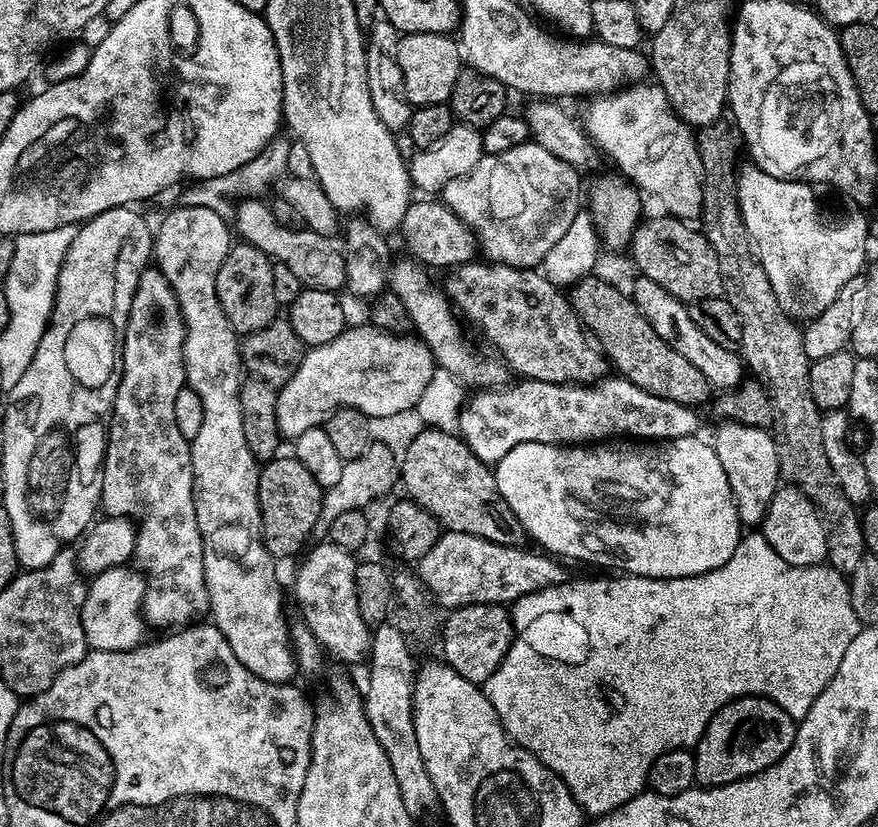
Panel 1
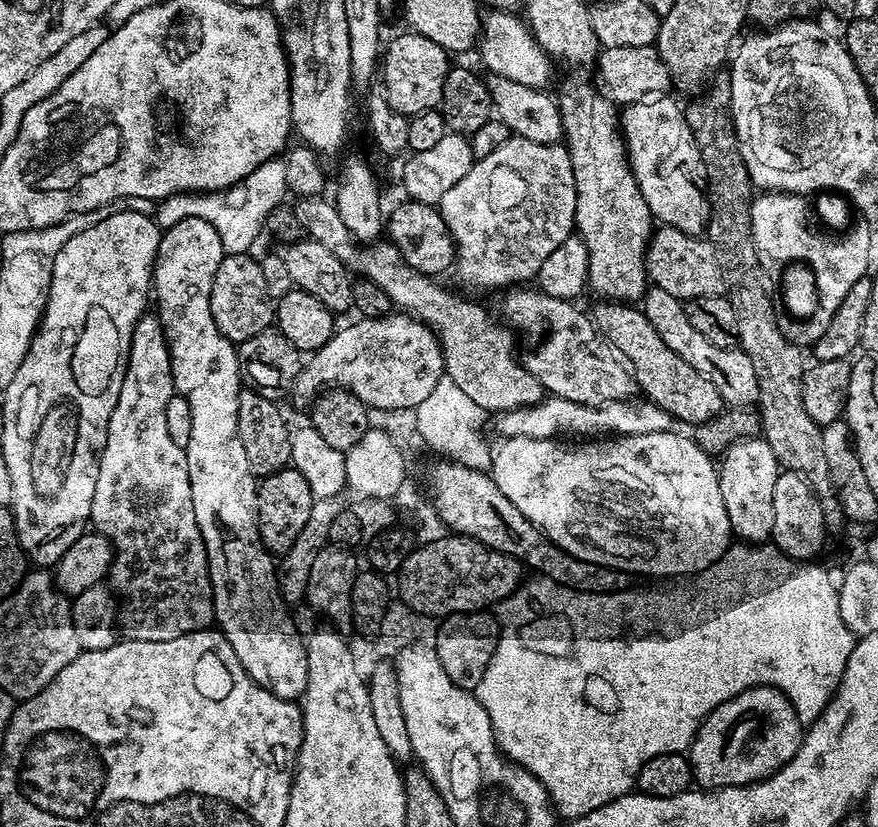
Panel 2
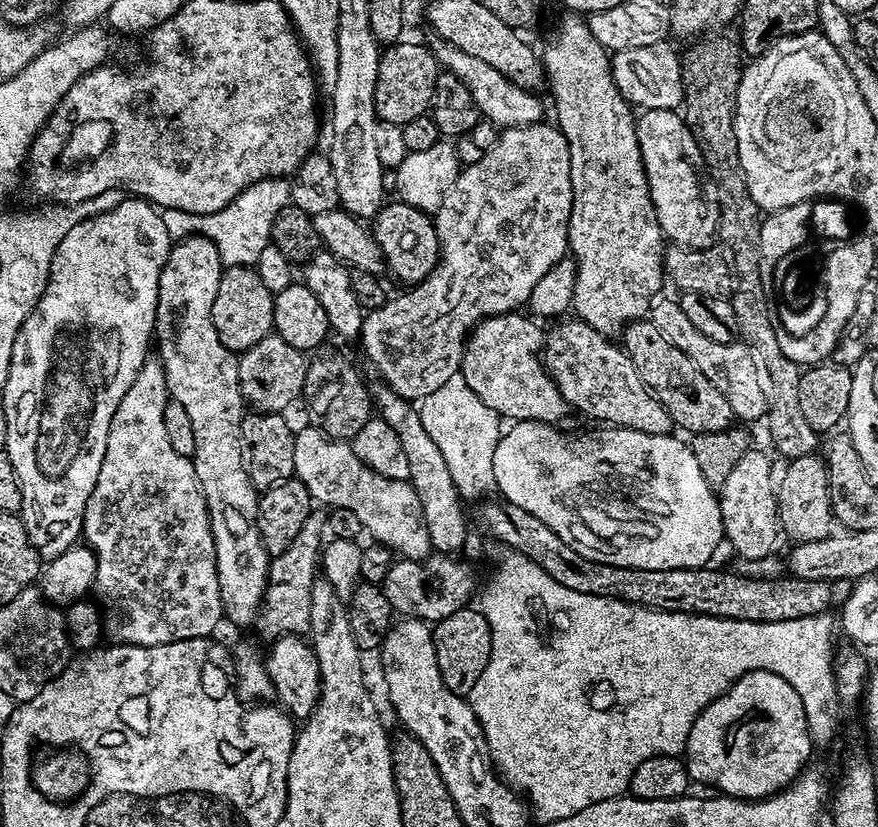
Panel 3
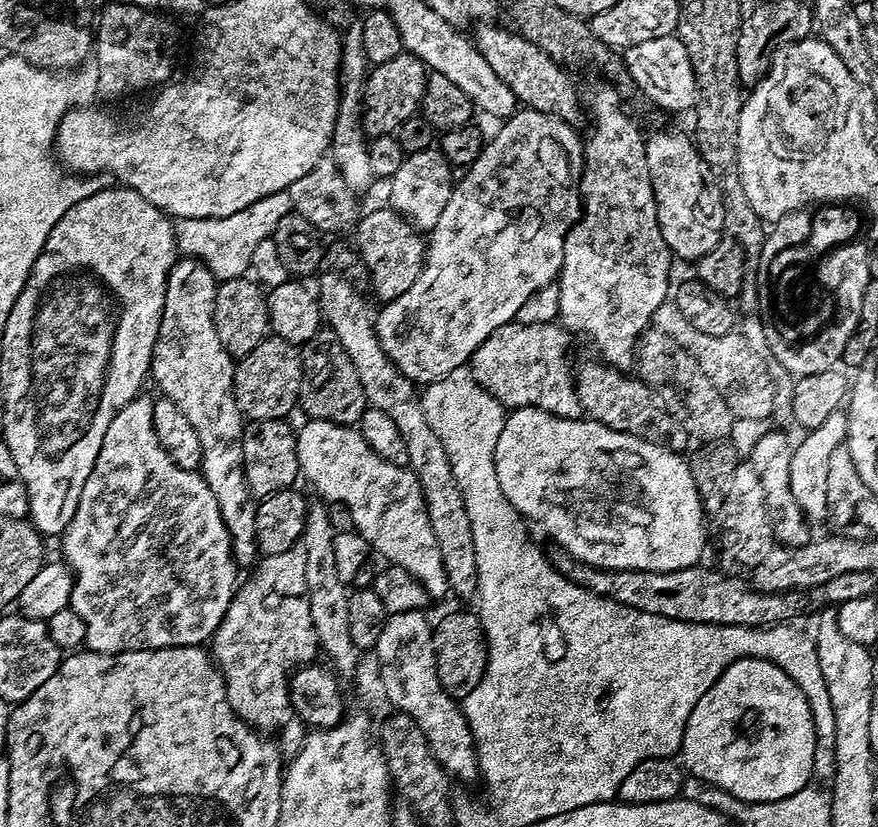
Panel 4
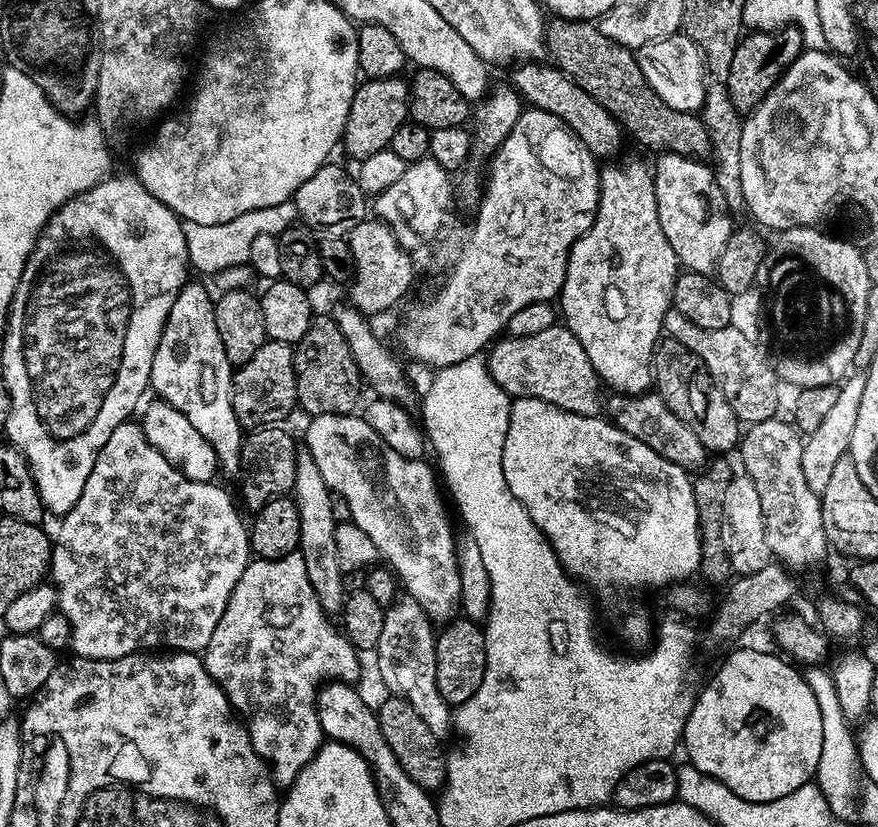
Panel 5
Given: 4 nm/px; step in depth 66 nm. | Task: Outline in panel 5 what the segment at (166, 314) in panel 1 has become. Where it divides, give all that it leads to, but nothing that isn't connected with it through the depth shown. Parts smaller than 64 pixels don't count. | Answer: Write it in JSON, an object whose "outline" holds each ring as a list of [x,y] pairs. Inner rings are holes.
{"outline":[[[125,422],[120,424],[106,438],[106,446],[96,455],[94,470],[90,470],[90,478],[86,478],[86,486],[82,486],[82,498],[59,521],[60,533],[54,536],[52,546],[52,562],[50,580],[56,587],[59,600],[58,610],[70,622],[72,627],[71,651],[81,660],[113,660],[123,656],[135,656],[149,650],[171,650],[173,652],[203,653],[210,638],[214,634],[214,626],[218,626],[218,618],[226,610],[226,602],[230,602],[230,594],[234,594],[234,586],[238,586],[238,578],[242,578],[242,570],[246,570],[250,559],[250,528],[236,510],[237,501],[216,482],[194,482],[186,478],[150,442],[146,442],[146,434],[139,423]]]}

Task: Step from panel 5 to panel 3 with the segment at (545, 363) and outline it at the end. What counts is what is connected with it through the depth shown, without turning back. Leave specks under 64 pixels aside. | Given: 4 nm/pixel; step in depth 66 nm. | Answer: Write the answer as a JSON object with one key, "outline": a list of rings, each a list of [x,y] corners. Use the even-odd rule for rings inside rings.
{"outline":[[[519,311],[487,316],[467,337],[461,360],[460,375],[478,398],[509,421],[541,420],[559,423],[568,408],[555,380],[541,358],[546,341],[545,329],[540,329],[531,315]]]}

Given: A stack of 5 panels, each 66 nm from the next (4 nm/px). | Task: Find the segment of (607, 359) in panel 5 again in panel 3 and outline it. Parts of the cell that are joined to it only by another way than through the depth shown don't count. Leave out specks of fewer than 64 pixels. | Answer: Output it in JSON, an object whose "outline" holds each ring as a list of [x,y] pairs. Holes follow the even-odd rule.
{"outline":[[[564,14],[560,20],[560,25],[556,28],[556,33],[548,40],[548,45],[542,48],[542,59],[544,62],[544,71],[546,73],[546,82],[552,86],[552,96],[556,99],[556,120],[560,132],[568,139],[568,149],[572,158],[572,217],[568,223],[568,247],[570,256],[576,261],[577,281],[574,282],[573,300],[571,311],[579,319],[584,320],[594,330],[598,330],[603,336],[616,338],[627,329],[628,325],[635,320],[645,319],[649,315],[654,301],[661,295],[660,287],[666,284],[666,273],[664,271],[664,253],[666,251],[666,241],[664,231],[660,228],[660,223],[654,210],[654,202],[650,198],[648,189],[648,179],[642,154],[640,153],[640,143],[636,133],[637,117],[634,115],[633,105],[618,90],[618,86],[612,77],[612,61],[607,48],[603,48],[594,38],[590,30],[587,19],[580,14]]]}

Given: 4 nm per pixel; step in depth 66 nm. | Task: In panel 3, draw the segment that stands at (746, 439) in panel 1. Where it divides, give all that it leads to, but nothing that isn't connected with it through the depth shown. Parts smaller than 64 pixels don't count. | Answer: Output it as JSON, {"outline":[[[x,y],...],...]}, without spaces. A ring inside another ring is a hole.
{"outline":[[[750,448],[728,475],[718,499],[727,543],[743,561],[769,559],[780,539],[779,501],[769,458]]]}

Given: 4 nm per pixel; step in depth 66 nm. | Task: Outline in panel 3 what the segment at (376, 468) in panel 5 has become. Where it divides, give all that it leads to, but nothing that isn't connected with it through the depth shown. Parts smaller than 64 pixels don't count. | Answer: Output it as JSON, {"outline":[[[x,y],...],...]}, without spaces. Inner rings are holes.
{"outline":[[[310,426],[310,428],[299,429],[296,432],[296,441],[294,442],[294,476],[295,479],[301,480],[306,486],[306,490],[310,495],[312,495],[313,501],[317,505],[328,504],[332,508],[345,508],[346,510],[354,510],[354,514],[358,514],[358,522],[362,522],[365,533],[370,537],[373,536],[376,539],[375,543],[377,545],[383,546],[385,548],[392,549],[393,553],[397,557],[406,560],[423,560],[433,551],[432,542],[430,534],[427,532],[427,523],[424,521],[423,506],[419,504],[418,494],[415,489],[412,488],[408,480],[391,480],[386,478],[382,474],[378,474],[374,469],[368,467],[363,460],[360,459],[360,455],[356,453],[355,447],[349,441],[346,440],[334,440],[323,430],[317,426]]]}

